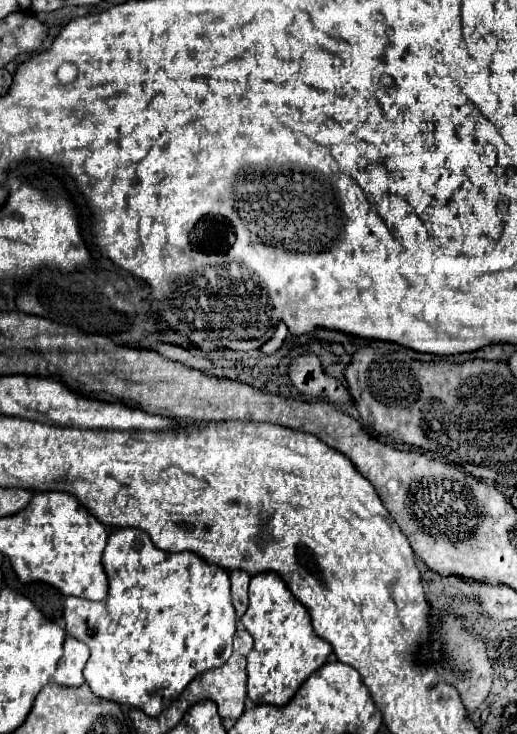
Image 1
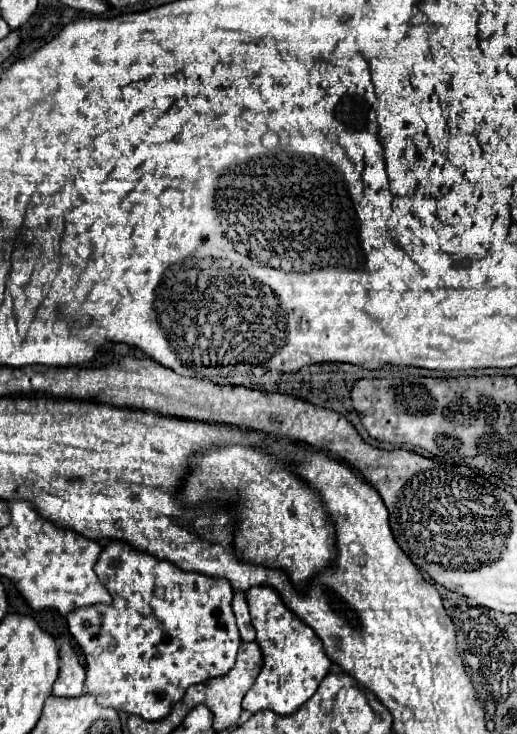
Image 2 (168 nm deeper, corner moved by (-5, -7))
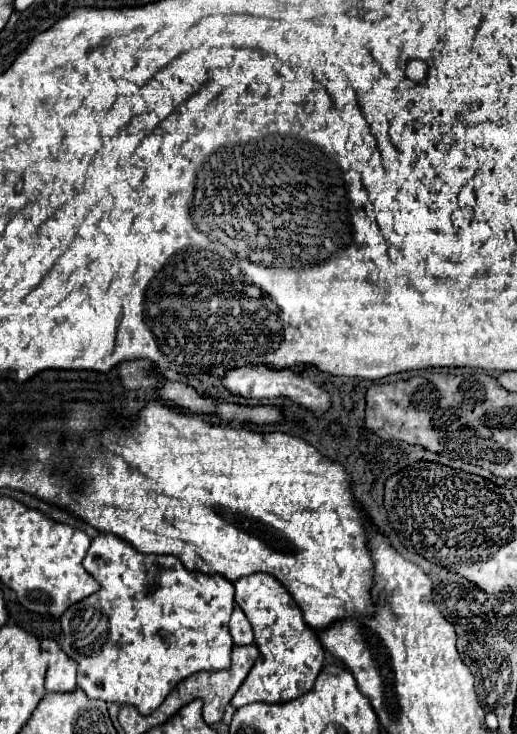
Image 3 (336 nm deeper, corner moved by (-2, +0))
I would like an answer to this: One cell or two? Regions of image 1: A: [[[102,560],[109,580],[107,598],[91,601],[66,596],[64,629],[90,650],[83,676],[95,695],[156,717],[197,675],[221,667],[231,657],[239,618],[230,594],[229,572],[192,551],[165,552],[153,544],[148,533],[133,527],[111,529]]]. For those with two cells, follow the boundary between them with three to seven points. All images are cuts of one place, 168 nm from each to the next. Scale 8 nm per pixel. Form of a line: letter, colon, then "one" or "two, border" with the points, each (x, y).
A: one

